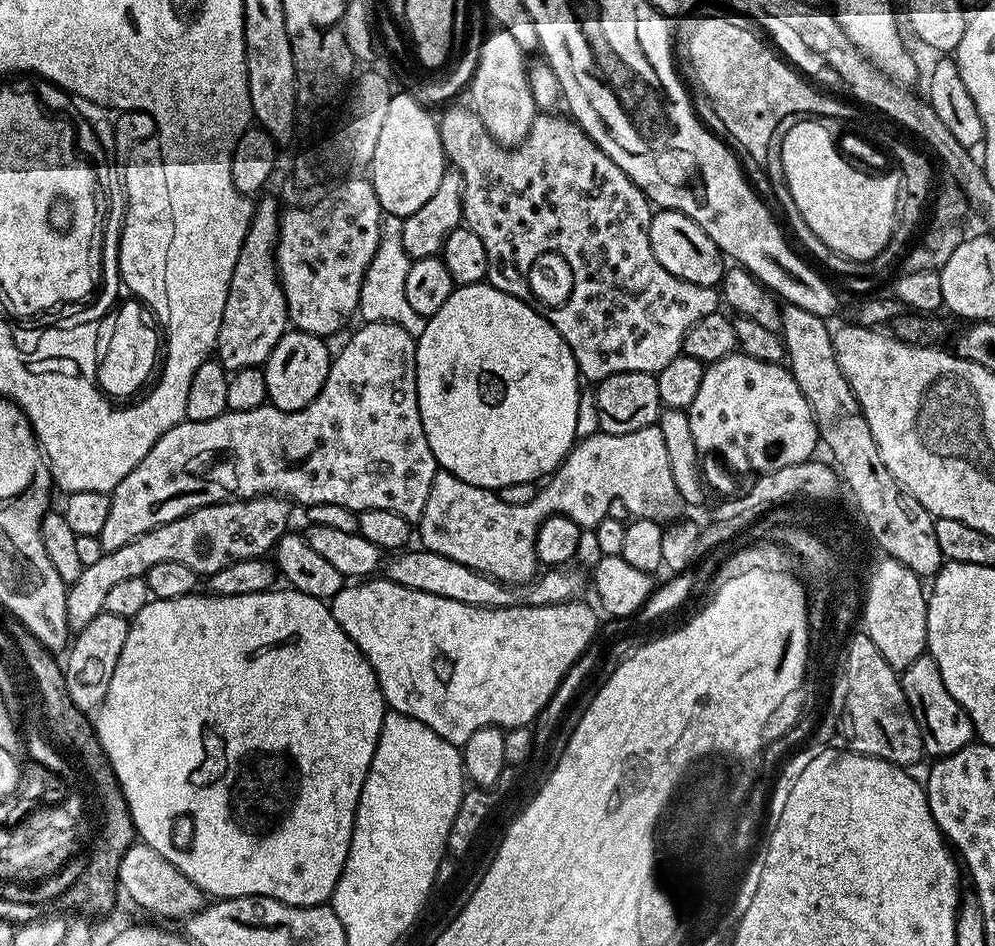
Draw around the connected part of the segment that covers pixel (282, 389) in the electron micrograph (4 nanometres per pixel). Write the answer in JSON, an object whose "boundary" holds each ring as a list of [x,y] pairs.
{"boundary":[[[285,331],[274,346],[267,364],[263,365],[266,390],[271,407],[283,412],[302,410],[322,390],[332,365],[333,357],[328,356],[328,348],[323,339],[309,332]]]}

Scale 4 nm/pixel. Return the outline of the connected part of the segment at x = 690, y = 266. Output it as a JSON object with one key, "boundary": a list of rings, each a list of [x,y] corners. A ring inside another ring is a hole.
{"boundary":[[[669,208],[656,210],[650,222],[650,250],[654,250],[654,258],[670,270],[678,278],[686,282],[694,282],[703,288],[719,285],[726,271],[726,260],[718,245],[686,214],[675,212]]]}

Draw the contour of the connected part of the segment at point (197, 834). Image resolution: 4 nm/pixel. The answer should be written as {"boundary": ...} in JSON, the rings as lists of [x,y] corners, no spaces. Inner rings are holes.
{"boundary":[[[284,586],[279,590],[269,590],[258,594],[200,595],[193,594],[182,598],[166,598],[165,600],[153,598],[148,601],[146,606],[142,606],[142,610],[138,610],[138,614],[130,621],[126,646],[122,646],[122,658],[118,658],[118,666],[114,666],[114,678],[110,678],[110,690],[106,690],[106,698],[101,702],[94,716],[96,733],[102,742],[102,750],[110,758],[110,766],[114,770],[116,781],[122,786],[124,797],[130,806],[136,835],[143,843],[149,844],[154,850],[158,850],[158,854],[162,854],[162,858],[166,858],[166,862],[170,862],[178,870],[182,870],[182,874],[186,874],[186,878],[190,878],[190,882],[194,882],[209,897],[269,896],[282,901],[284,904],[293,904],[294,906],[314,906],[331,901],[332,891],[342,874],[342,866],[346,862],[346,854],[354,830],[358,798],[362,794],[362,786],[366,782],[366,774],[370,770],[374,750],[378,746],[378,734],[382,730],[386,711],[384,695],[378,686],[374,670],[368,659],[362,654],[362,650],[358,650],[358,646],[350,638],[350,634],[346,634],[346,630],[342,630],[342,626],[338,626],[331,607],[325,601],[314,598],[310,594],[302,594],[297,592],[295,588]]]}

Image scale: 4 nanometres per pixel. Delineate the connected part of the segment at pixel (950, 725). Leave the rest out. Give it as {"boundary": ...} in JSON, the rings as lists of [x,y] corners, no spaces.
{"boundary":[[[927,654],[914,658],[910,666],[899,673],[900,685],[906,694],[906,702],[918,722],[918,730],[922,734],[922,746],[929,757],[949,756],[973,743],[972,723],[958,702],[954,702],[954,694],[946,690],[946,682],[942,682],[942,670],[938,670],[938,662]]]}

